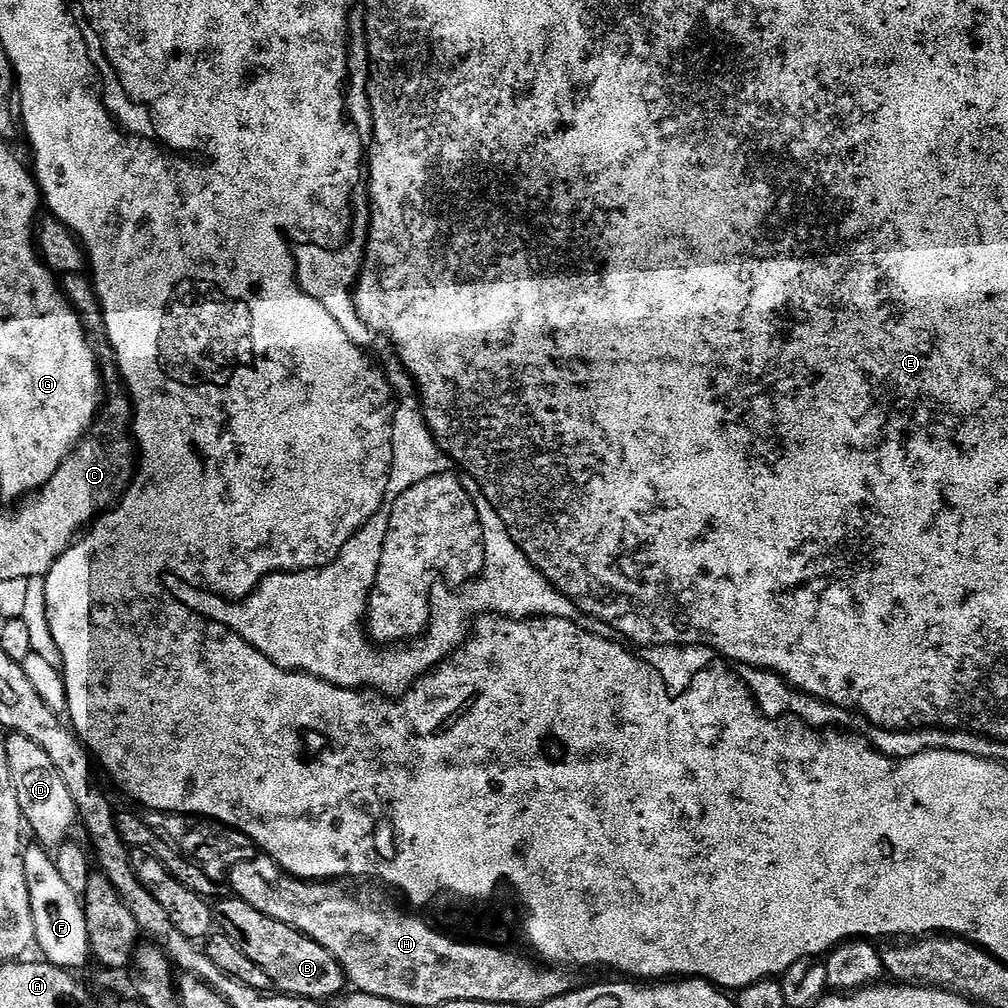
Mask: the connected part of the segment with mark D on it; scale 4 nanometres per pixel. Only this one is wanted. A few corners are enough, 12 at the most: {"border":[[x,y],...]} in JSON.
{"border":[[38,742],[2,744],[23,823],[55,850],[78,817],[70,786]]}

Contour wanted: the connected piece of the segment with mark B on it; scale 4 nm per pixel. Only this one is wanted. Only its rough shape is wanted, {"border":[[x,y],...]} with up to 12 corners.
{"border":[[250,902],[214,920],[277,993],[324,1002],[345,991],[326,946]]}

